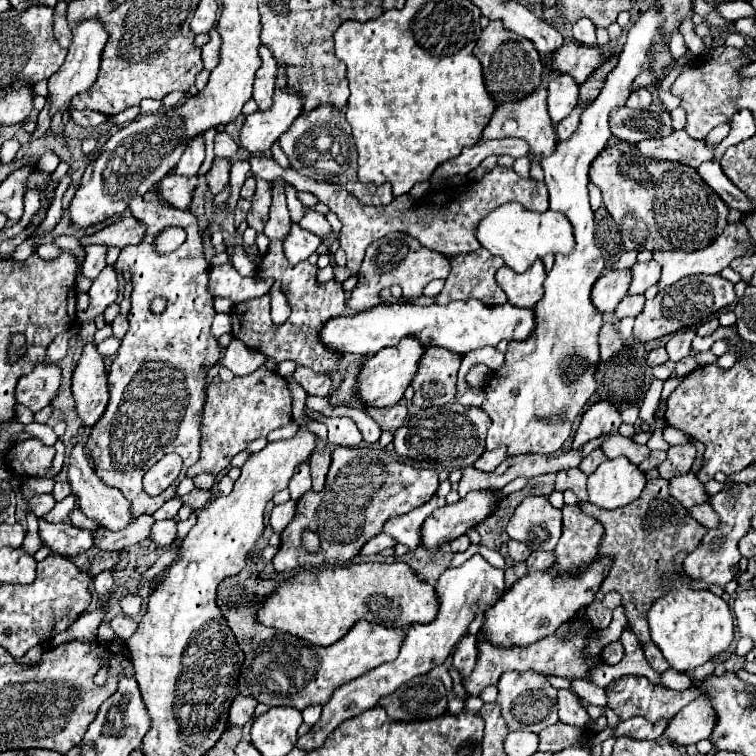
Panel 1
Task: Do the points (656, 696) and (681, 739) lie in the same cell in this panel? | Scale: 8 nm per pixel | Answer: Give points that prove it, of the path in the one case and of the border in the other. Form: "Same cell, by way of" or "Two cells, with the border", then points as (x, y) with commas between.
Two cells, with the border (671, 719), (688, 703), (705, 694)

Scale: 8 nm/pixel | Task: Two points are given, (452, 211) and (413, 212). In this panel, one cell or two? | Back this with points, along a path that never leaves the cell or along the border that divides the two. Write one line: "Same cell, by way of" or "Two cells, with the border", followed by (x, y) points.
Same cell, by way of (432, 214)

